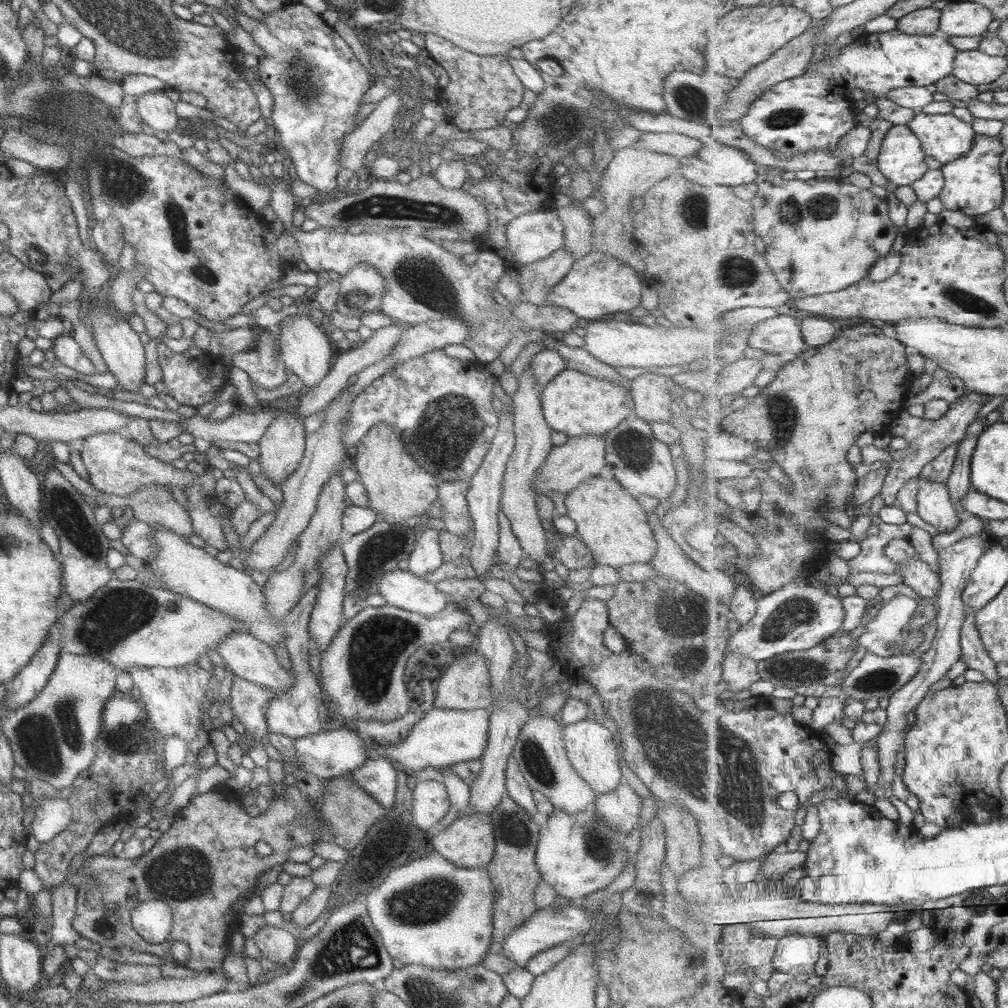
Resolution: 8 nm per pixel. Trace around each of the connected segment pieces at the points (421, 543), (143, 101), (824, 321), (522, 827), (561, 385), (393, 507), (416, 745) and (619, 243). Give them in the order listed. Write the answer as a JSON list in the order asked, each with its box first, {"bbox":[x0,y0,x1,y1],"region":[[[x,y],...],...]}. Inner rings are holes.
[{"bbox":[407,528,441,579],"region":[[[431,528],[420,530],[408,555],[407,572],[424,579],[425,574],[433,572],[441,563],[438,530]]]},{"bbox":[136,91,178,132],"region":[[[151,91],[137,96],[136,110],[141,117],[141,123],[157,132],[173,131],[178,119],[173,103],[162,91]]]},{"bbox":[801,315,846,347],"region":[[[809,315],[801,323],[802,336],[810,347],[823,346],[837,340],[846,325],[831,317]]]},{"bbox":[486,795,539,953],"region":[[[506,795],[500,804],[487,814],[491,821],[494,851],[486,866],[493,887],[492,931],[489,950],[500,953],[500,942],[536,909],[533,891],[539,885],[539,874],[534,863],[535,845],[538,841],[539,825]]]},{"bbox":[539,369,634,436],"region":[[[563,369],[539,394],[543,420],[553,432],[574,436],[602,436],[634,415],[629,391],[614,382],[597,380],[573,369]]]},{"bbox":[350,424,438,525],"region":[[[386,424],[372,426],[354,447],[355,454],[350,465],[357,472],[358,481],[364,486],[368,507],[380,520],[387,524],[399,525],[411,516],[427,512],[436,500],[438,481],[428,472],[419,468],[407,454],[400,436]]]},{"bbox":[368,708,488,774],"region":[[[430,708],[407,732],[405,738],[397,744],[389,746],[368,746],[368,758],[382,757],[397,764],[397,770],[413,774],[424,768],[435,770],[445,769],[449,766],[478,760],[485,750],[488,732],[488,712],[486,709],[477,710],[447,710],[443,708]]]},{"bbox":[589,146,679,272],"region":[[[633,146],[617,149],[613,159],[602,172],[600,185],[595,193],[605,205],[605,210],[591,218],[589,253],[601,257],[602,255],[611,256],[635,272],[643,271],[643,264],[641,264],[640,257],[637,256],[636,246],[631,241],[632,217],[628,215],[628,206],[635,197],[641,196],[650,186],[667,178],[677,166],[679,166],[679,160],[673,156],[667,156],[665,153]]]}]

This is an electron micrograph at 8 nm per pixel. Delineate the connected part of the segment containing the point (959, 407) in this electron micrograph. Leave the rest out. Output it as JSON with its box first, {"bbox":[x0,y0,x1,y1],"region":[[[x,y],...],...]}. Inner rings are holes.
{"bbox":[881,392,986,506],"region":[[[967,392],[961,400],[951,403],[951,409],[947,411],[947,414],[937,420],[918,417],[907,410],[901,411],[899,418],[895,419],[888,429],[888,433],[891,436],[907,440],[910,445],[901,450],[890,450],[893,459],[889,464],[890,471],[887,473],[881,492],[884,504],[889,506],[897,504],[899,491],[905,484],[912,478],[918,478],[926,466],[931,464],[932,460],[935,460],[946,448],[960,443],[968,435],[968,428],[972,426],[972,422],[977,419],[977,414],[986,404],[983,402],[985,396],[981,395],[977,392]]]}

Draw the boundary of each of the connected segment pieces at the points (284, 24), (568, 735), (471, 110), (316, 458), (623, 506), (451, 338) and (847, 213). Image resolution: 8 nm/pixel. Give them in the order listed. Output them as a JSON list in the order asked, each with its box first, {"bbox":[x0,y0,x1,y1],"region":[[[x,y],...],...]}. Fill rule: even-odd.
[{"bbox":[234,2,374,198],"region":[[[285,2],[281,9],[263,16],[263,21],[254,21],[239,10],[234,19],[237,26],[245,30],[265,52],[263,57],[257,58],[257,66],[253,72],[273,98],[270,118],[279,135],[277,152],[291,165],[293,178],[314,188],[319,198],[332,197],[340,192],[336,186],[336,176],[341,169],[338,156],[342,138],[357,127],[354,116],[363,100],[363,93],[374,80],[373,76],[359,64],[349,46],[333,28],[327,26],[319,15],[312,13],[305,5]]]},{"bbox":[561,718,622,794],"region":[[[585,718],[573,724],[567,724],[561,732],[563,749],[573,771],[581,777],[593,791],[605,794],[613,791],[622,781],[617,758],[618,750],[612,741],[612,735],[605,726],[591,718]]]},{"bbox":[421,34,524,134],"region":[[[421,34],[421,37],[424,42],[423,50],[448,76],[446,86],[438,90],[436,102],[443,109],[444,120],[457,126],[459,134],[499,125],[505,112],[521,102],[524,88],[511,71],[506,56],[476,56],[434,34]]]},{"bbox":[241,393,355,574],"region":[[[349,393],[338,394],[339,396],[331,400],[321,410],[321,413],[323,413],[323,423],[321,423],[319,428],[305,434],[304,453],[300,463],[297,464],[293,472],[290,472],[280,484],[283,502],[280,508],[276,510],[273,522],[268,530],[263,532],[263,535],[251,545],[245,563],[241,562],[244,567],[249,567],[251,572],[265,572],[269,574],[270,570],[280,561],[283,561],[287,553],[291,551],[291,544],[295,543],[299,533],[308,524],[321,487],[329,477],[332,477],[335,471],[341,470],[343,460],[348,460],[349,456],[340,441],[340,436],[342,435],[342,422],[347,418],[349,406],[351,406],[351,402],[353,402],[355,396],[353,393],[351,396]]]},{"bbox":[563,475,656,569],"region":[[[598,475],[580,482],[564,495],[563,504],[565,516],[575,523],[575,537],[585,545],[595,563],[615,569],[651,561],[656,542],[646,514],[636,498],[629,496],[615,479],[603,479]]]},{"bbox":[388,319,469,368],"region":[[[459,319],[427,321],[406,327],[388,356],[393,358],[392,368],[395,368],[410,358],[419,358],[426,352],[443,349],[444,346],[464,344],[467,340],[469,327]]]},{"bbox":[752,173,904,298],"region":[[[765,173],[758,176],[756,183],[759,192],[752,200],[756,234],[766,243],[764,256],[769,267],[792,298],[843,291],[863,282],[869,278],[869,272],[875,264],[893,251],[895,238],[904,232],[892,221],[886,199],[847,181],[785,180],[779,175]]]}]

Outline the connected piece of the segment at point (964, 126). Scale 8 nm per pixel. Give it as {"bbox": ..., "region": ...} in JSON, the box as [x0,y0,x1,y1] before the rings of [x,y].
{"bbox":[906,111,976,165],"region":[[[923,111],[915,112],[914,117],[906,125],[920,137],[926,156],[936,158],[943,165],[961,158],[973,148],[976,129],[971,127],[971,123],[959,120],[952,113],[932,115]]]}

